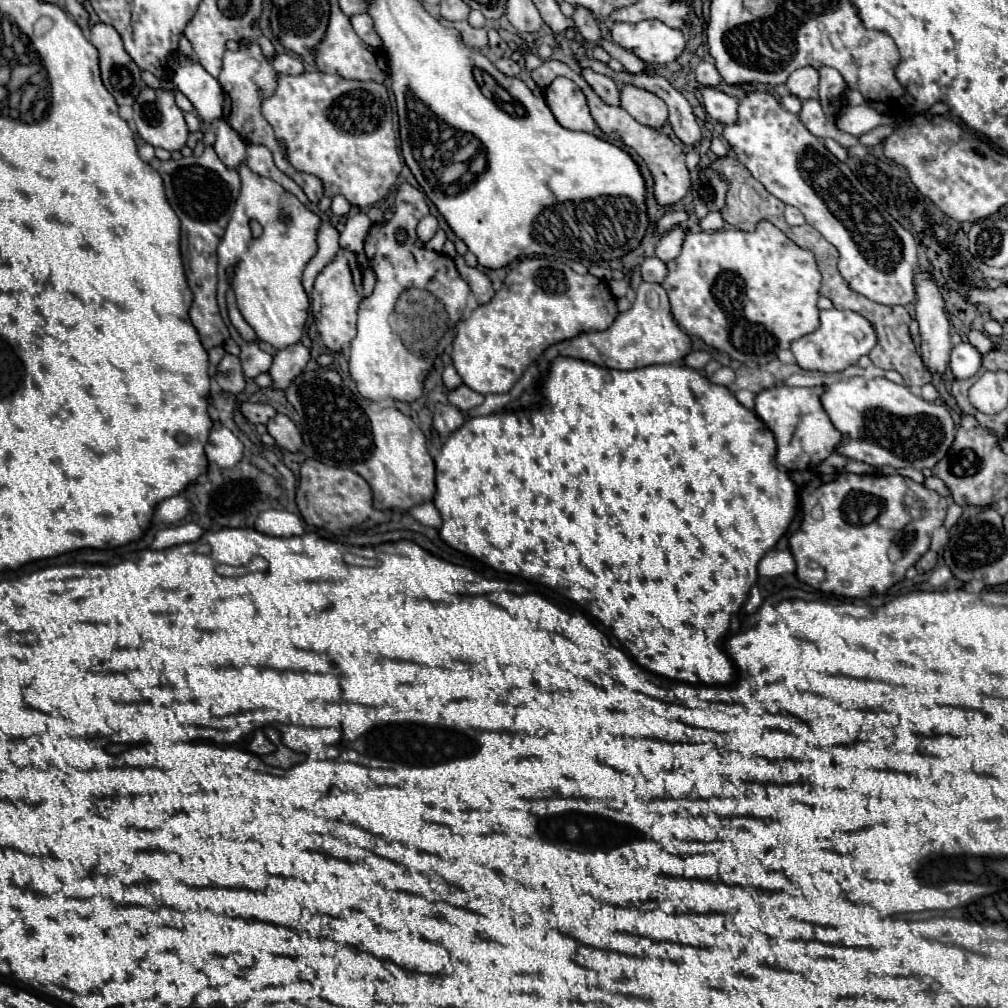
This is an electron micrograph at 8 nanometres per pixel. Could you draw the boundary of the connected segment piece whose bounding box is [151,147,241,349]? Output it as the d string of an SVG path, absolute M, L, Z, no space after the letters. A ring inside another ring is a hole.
M205 147L199 157L183 157L179 161L153 159L151 167L161 175L167 191L167 199L181 221L183 233L189 241L189 285L193 291L193 305L189 317L201 337L205 349L223 345L229 339L229 331L219 315L215 291L217 291L217 245L231 219L231 195L233 203L241 189L241 179L235 169L225 167L213 147Z

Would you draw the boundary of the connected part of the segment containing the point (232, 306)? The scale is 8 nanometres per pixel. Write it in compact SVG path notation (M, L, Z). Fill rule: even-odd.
M231 288L227 291L226 300L231 323L237 329L239 334L248 342L257 341L255 332L241 316L241 313L236 306L235 295Z

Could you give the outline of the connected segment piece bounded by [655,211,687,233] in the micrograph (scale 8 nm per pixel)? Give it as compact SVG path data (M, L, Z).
M669 211L669 213L665 213L659 221L657 221L657 233L665 233L665 231L669 231L669 229L673 229L675 225L679 225L679 223L683 223L687 219L687 213L675 213L675 211Z

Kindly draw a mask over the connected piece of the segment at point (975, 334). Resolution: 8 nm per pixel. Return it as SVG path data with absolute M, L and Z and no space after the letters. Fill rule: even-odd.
M969 331L969 343L975 345L975 349L977 349L981 355L987 355L987 353L993 349L991 339L989 339L983 331Z

